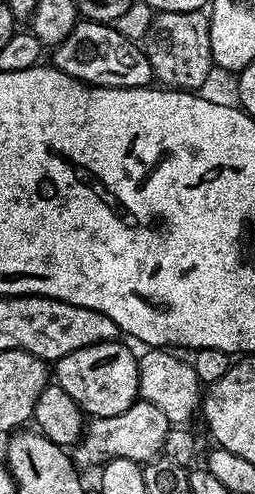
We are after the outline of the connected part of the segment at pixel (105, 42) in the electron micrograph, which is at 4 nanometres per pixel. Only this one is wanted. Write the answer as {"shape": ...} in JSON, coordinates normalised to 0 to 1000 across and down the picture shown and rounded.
{"shape":[[[310,43],[282,67],[267,67],[267,75],[251,75],[251,83],[208,97],[208,134],[267,148],[267,156],[353,168],[365,176],[592,174],[588,117],[553,93],[541,97],[502,73],[475,71],[463,59],[424,47]]]}

